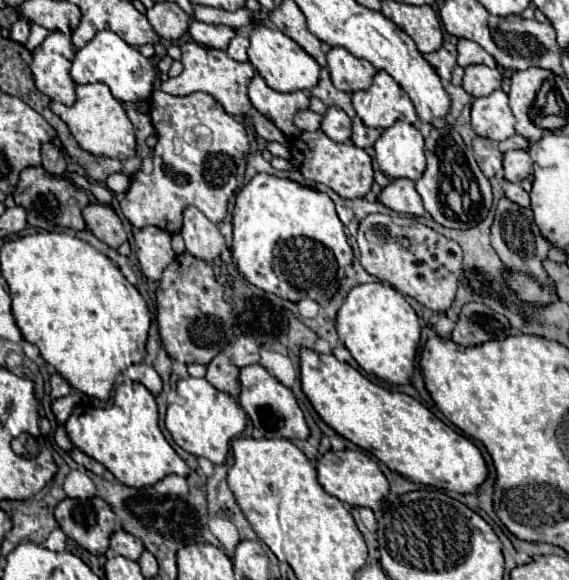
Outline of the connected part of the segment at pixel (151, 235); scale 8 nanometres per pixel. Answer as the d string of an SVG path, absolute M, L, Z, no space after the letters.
M146 226L134 234L134 242L136 242L136 256L140 260L144 276L158 282L162 278L164 268L174 260L170 234L156 226Z

